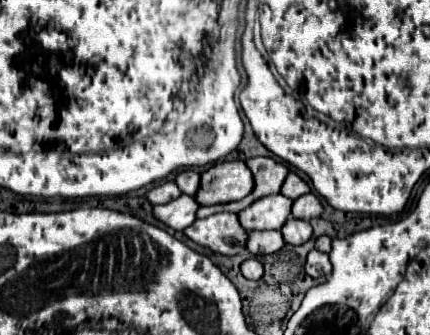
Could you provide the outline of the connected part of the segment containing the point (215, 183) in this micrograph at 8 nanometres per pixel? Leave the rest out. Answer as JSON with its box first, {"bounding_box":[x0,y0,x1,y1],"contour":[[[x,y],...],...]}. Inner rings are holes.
{"bounding_box":[195,161,253,205],"contour":[[[221,161],[201,173],[201,185],[195,193],[199,205],[217,205],[243,199],[253,191],[251,171],[243,161]]]}

